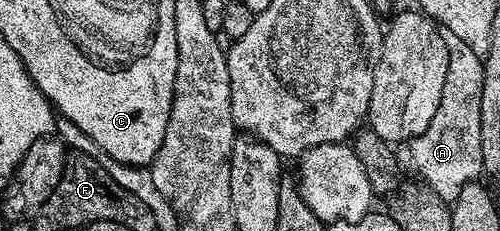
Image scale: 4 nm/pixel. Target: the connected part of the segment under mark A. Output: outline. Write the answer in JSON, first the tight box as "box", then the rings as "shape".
{"box":[410,26,484,202],"shape":[[[438,26],[438,32],[448,49],[446,66],[448,100],[472,100],[472,104],[444,104],[444,108],[438,108],[424,131],[411,140],[410,148],[412,148],[412,164],[420,171],[419,179],[427,185],[431,195],[445,202],[451,202],[458,198],[458,192],[462,190],[462,186],[473,183],[481,175],[476,168],[484,172],[482,127],[479,122],[484,61],[451,30]]]}

